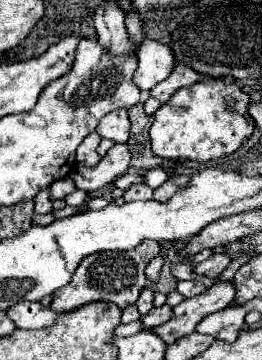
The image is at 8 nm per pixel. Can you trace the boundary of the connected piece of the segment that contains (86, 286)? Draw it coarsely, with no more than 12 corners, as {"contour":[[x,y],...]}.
{"contour":[[158,243],[88,255],[54,293],[56,311],[92,301],[120,309],[148,285]]}

